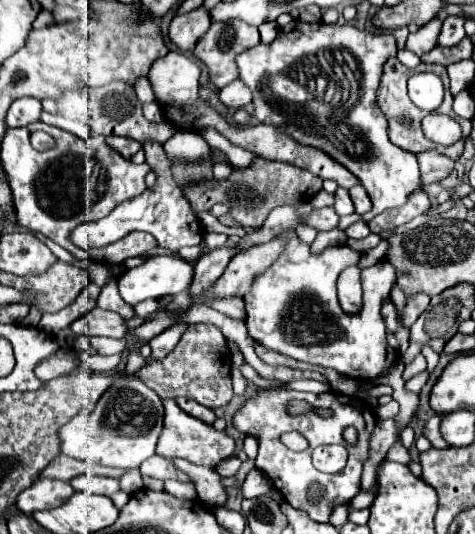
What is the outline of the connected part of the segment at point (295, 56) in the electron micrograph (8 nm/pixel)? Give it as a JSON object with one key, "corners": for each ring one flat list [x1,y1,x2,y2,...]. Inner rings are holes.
{"corners":[[292,20,280,30,272,44,258,44,236,56,240,74,238,78,252,90,254,96,254,116,262,124,274,126,298,144,314,146,326,152,344,168,348,168,362,182,372,200,368,218,404,206,408,202,408,196,416,190,424,192,416,154,406,152,388,140,386,118,376,106,376,90,382,78,382,66,390,56,396,54,396,50,396,38,392,32,368,32,358,30,350,24,328,26,322,22,306,24]]}

